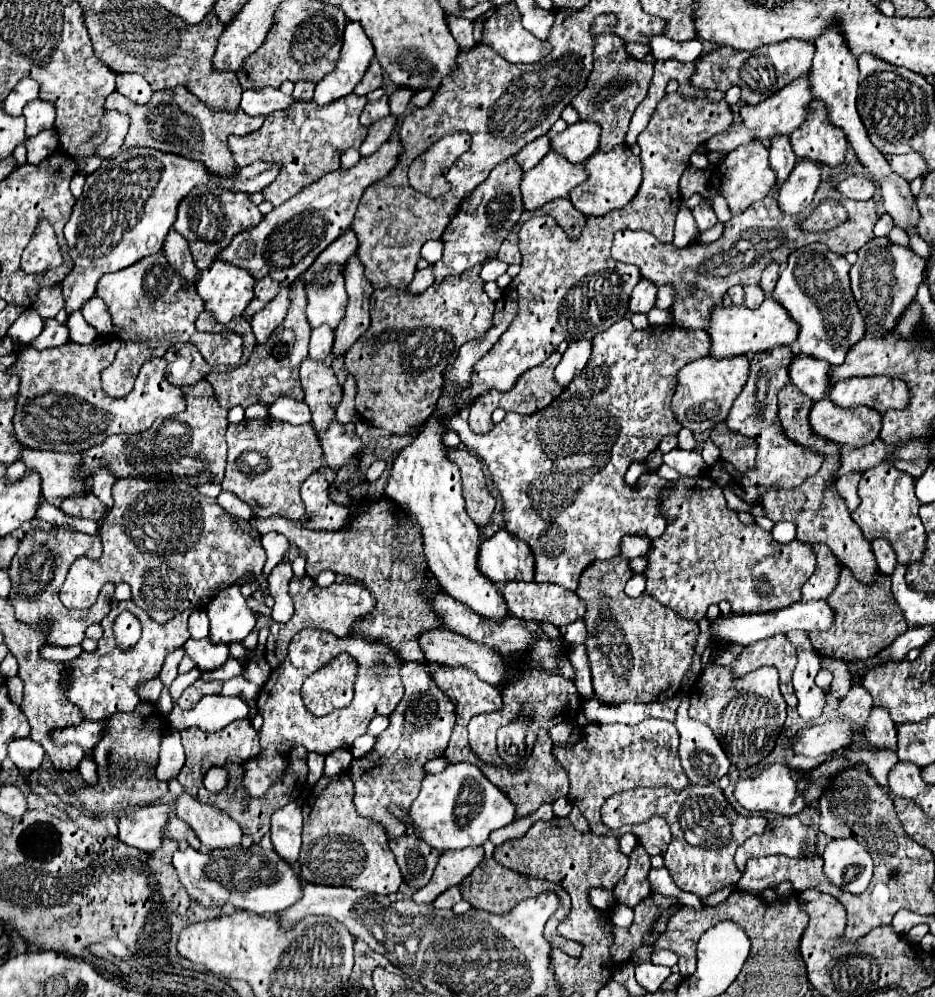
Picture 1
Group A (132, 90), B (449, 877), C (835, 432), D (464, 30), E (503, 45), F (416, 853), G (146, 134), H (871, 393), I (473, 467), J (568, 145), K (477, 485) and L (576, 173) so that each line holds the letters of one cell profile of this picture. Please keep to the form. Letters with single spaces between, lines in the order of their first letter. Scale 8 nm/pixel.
A
B
C
D
E
F
G
H
I K
J
L

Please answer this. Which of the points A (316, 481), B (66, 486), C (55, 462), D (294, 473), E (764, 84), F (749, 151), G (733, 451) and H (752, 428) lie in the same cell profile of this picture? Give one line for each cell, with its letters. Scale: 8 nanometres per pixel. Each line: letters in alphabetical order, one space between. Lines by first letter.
A
B C
D
E
F
G
H

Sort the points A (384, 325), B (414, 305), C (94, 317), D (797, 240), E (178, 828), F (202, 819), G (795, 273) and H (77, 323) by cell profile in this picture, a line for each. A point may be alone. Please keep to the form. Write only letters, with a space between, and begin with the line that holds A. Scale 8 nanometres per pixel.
A B
C
D
E
F
G
H

